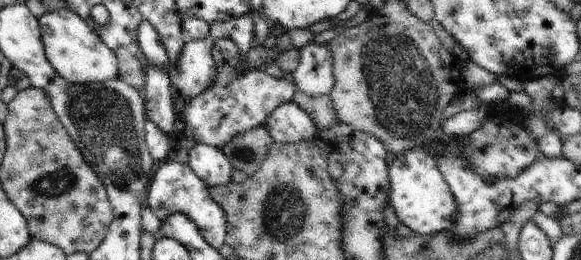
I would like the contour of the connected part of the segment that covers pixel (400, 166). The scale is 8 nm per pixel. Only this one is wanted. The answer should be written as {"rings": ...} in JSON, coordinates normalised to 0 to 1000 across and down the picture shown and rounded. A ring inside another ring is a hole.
{"rings":[[[730,565],[706,573],[702,585],[675,604],[671,619],[671,792],[676,796],[690,862],[704,873],[718,900],[754,900],[773,885],[785,835],[787,785],[776,742],[773,708],[754,654],[749,604],[731,585]]]}

